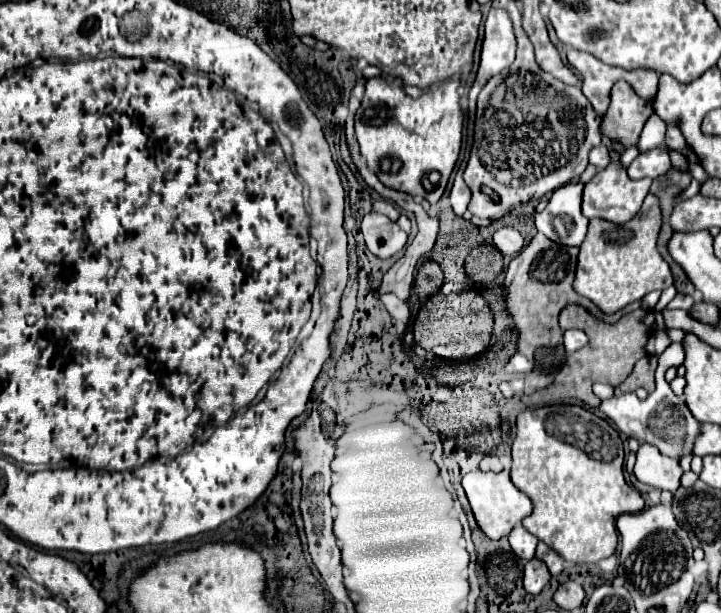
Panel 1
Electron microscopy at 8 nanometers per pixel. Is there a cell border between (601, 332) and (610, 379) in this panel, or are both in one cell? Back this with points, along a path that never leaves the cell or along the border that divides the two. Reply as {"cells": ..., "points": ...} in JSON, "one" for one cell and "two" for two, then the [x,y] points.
{"cells":"one","points":[[610,356]]}

